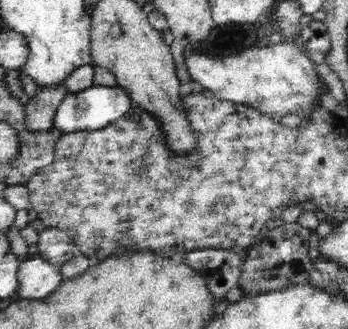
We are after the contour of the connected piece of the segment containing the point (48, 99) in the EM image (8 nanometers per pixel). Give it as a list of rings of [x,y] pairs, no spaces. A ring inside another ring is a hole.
[[[65,88],[38,90],[36,95],[25,105],[24,118],[28,130],[54,130],[53,121],[60,102],[69,91]]]

